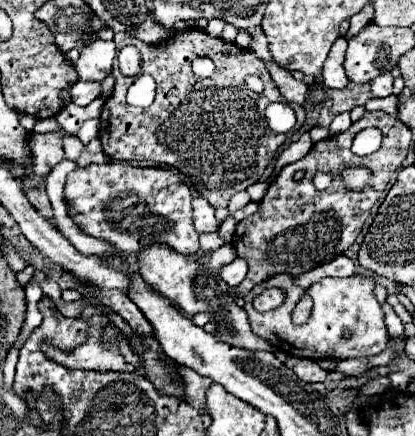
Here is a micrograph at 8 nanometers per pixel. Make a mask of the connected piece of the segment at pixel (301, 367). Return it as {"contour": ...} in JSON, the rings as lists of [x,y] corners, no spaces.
{"contour":[[[287,358],[285,362],[287,368],[291,368],[303,382],[323,382],[327,378],[327,372],[315,362],[315,360],[309,360],[309,358]]]}

